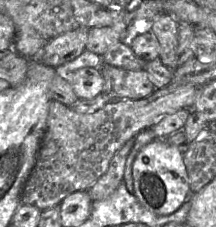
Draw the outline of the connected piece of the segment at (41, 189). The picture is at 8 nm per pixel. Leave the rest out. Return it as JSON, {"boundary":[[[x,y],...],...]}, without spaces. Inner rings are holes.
{"boundary":[[[170,83],[143,99],[112,99],[97,111],[86,114],[50,101],[46,132],[35,165],[22,189],[20,203],[44,211],[59,205],[73,192],[88,190],[106,172],[115,153],[129,139],[168,114],[182,108],[191,109],[199,88]]]}

